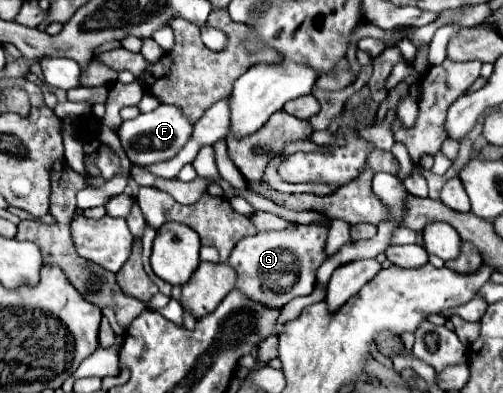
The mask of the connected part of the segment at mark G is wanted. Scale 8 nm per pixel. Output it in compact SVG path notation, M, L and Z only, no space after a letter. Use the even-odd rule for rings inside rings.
M296 225L294 229L288 229L288 231L266 231L266 233L258 233L254 237L242 239L232 249L232 255L228 257L228 265L236 271L236 289L244 291L244 295L248 295L248 299L254 299L254 303L260 303L272 309L284 307L294 297L310 295L314 291L316 269L326 259L324 243L328 237L328 229L330 225Z

